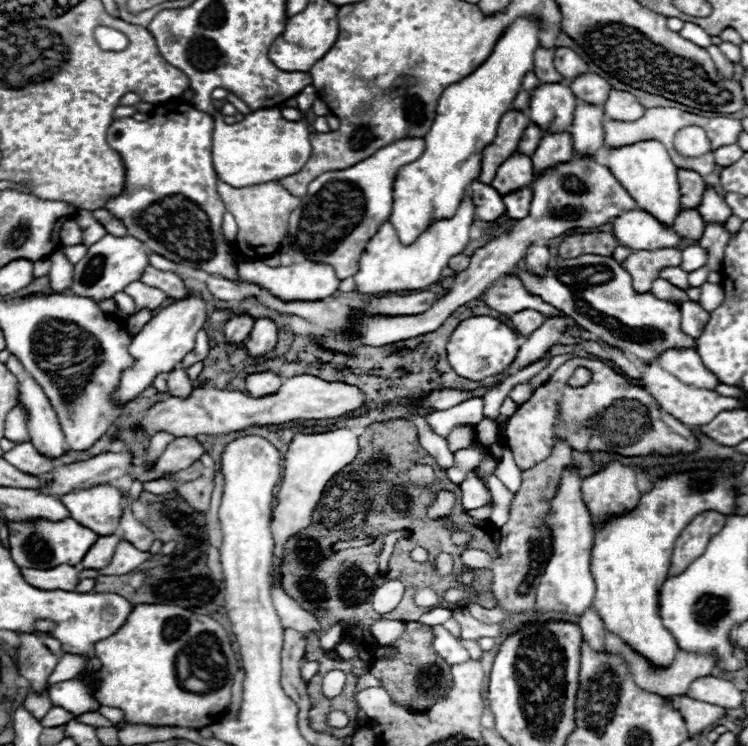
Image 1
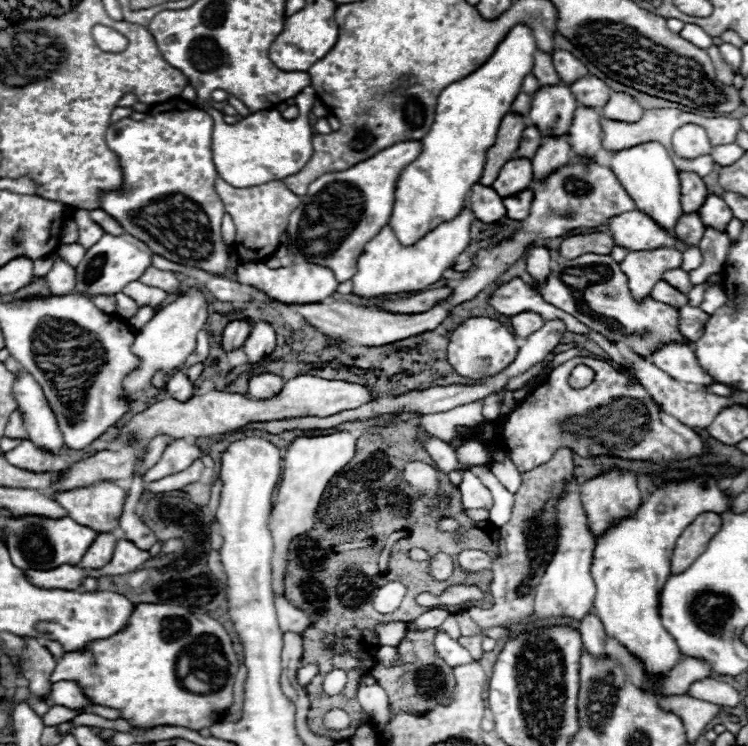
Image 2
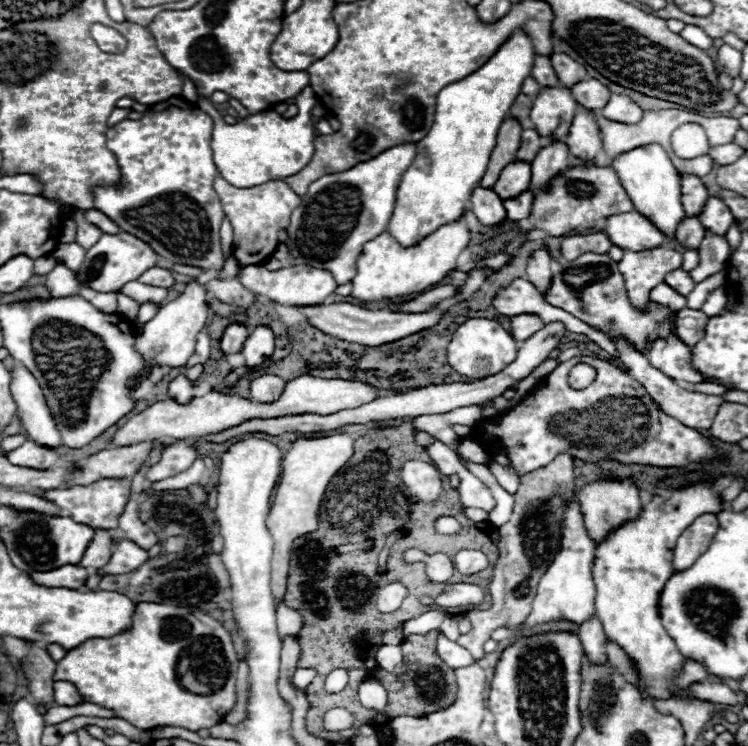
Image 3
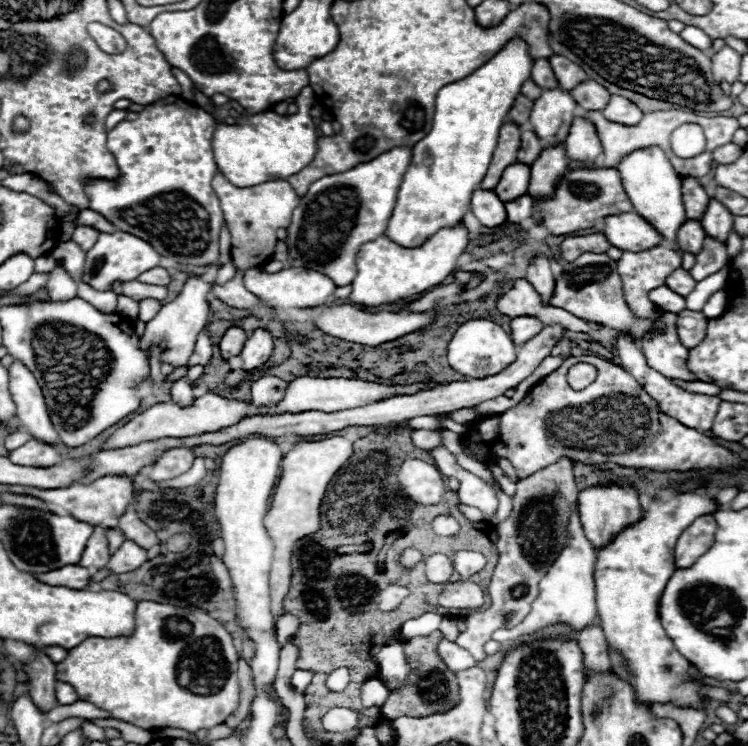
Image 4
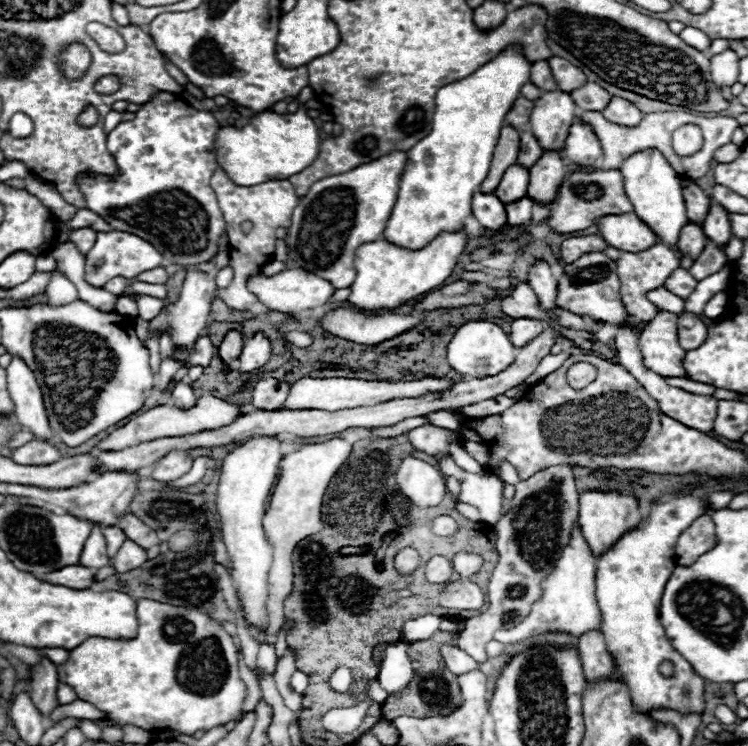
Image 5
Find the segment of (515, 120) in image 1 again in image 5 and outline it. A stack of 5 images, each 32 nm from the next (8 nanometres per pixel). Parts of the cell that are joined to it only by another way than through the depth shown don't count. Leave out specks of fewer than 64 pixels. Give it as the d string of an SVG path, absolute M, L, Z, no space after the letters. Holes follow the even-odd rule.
M504 126L498 138L498 144L494 148L494 156L492 156L492 164L488 170L486 180L480 186L480 192L494 192L506 172L506 168L516 164L516 156L518 156L518 146L520 146L520 136L514 128Z

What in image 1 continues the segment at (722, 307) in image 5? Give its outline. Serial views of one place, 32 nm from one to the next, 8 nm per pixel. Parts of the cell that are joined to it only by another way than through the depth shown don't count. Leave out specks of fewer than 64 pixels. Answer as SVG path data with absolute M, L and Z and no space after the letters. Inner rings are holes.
M706 282L702 286L704 286L702 288L702 298L700 298L702 308L706 308L708 312L712 312L712 308L716 308L722 302L722 298L724 298L722 288L720 288L720 284L710 284L710 282Z

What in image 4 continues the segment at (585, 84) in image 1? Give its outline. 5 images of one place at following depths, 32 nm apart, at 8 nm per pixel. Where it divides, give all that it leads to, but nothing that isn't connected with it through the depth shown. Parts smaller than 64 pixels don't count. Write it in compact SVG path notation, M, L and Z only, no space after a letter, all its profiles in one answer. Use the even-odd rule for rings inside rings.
M586 80L580 86L576 86L572 90L572 96L574 96L576 104L584 110L590 110L590 108L604 110L606 104L610 102L610 92L594 80Z

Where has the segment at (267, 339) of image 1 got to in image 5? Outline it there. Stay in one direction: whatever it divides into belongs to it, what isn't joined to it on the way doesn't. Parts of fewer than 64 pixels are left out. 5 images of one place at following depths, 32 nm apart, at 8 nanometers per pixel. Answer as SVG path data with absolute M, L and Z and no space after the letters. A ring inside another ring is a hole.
M256 334L254 338L250 338L244 348L242 348L242 354L240 354L240 372L254 372L258 368L262 368L268 358L270 358L270 342L266 336L262 334Z

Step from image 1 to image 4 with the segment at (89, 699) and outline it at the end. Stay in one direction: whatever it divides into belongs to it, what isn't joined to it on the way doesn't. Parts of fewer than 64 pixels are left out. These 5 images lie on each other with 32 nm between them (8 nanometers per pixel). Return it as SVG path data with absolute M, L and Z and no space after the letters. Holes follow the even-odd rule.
M58 681L56 684L56 700L58 700L58 704L72 704L78 700L78 694L70 684Z

